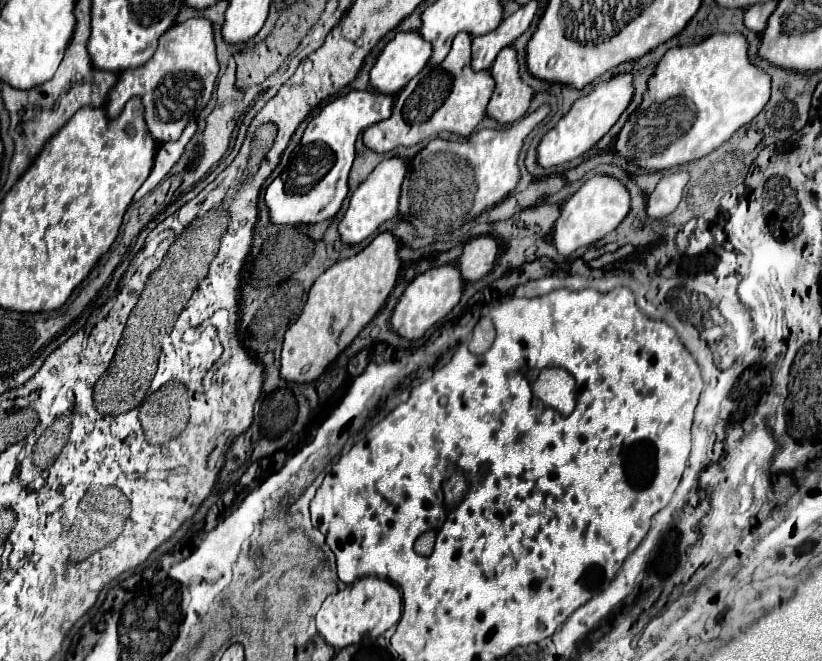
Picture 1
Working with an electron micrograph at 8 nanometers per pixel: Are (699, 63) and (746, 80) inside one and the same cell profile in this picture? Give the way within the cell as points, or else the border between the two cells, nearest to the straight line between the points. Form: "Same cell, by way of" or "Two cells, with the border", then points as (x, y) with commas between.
Same cell, by way of (708, 81)

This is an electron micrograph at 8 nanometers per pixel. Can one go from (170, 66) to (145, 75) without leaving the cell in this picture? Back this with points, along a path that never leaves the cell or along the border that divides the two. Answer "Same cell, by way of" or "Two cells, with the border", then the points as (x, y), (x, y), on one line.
Same cell, by way of (158, 73)

